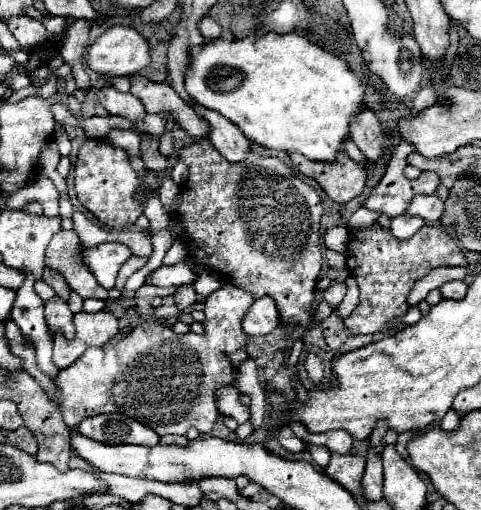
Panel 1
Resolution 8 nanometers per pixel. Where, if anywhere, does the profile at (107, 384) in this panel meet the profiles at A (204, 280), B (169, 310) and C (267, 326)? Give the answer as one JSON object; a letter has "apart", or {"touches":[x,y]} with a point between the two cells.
{"A":{"touches":[215,290]},"B":{"touches":[155,318]},"C":{"touches":[242,319]}}

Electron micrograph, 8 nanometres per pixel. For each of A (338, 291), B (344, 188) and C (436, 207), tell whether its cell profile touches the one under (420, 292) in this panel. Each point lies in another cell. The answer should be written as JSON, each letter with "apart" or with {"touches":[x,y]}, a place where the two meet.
{"A":"apart","B":"apart","C":"apart"}

